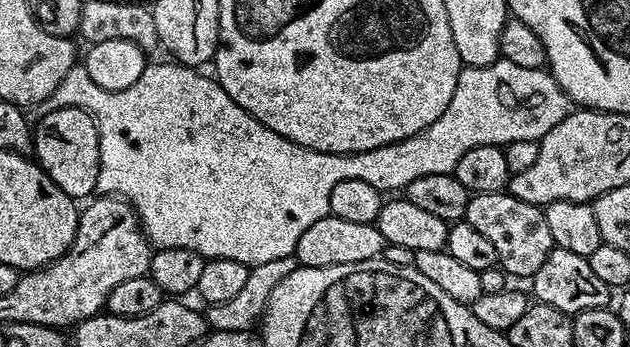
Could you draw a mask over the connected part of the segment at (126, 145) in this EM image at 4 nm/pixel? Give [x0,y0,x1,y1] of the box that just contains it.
[41,60,572,267]

